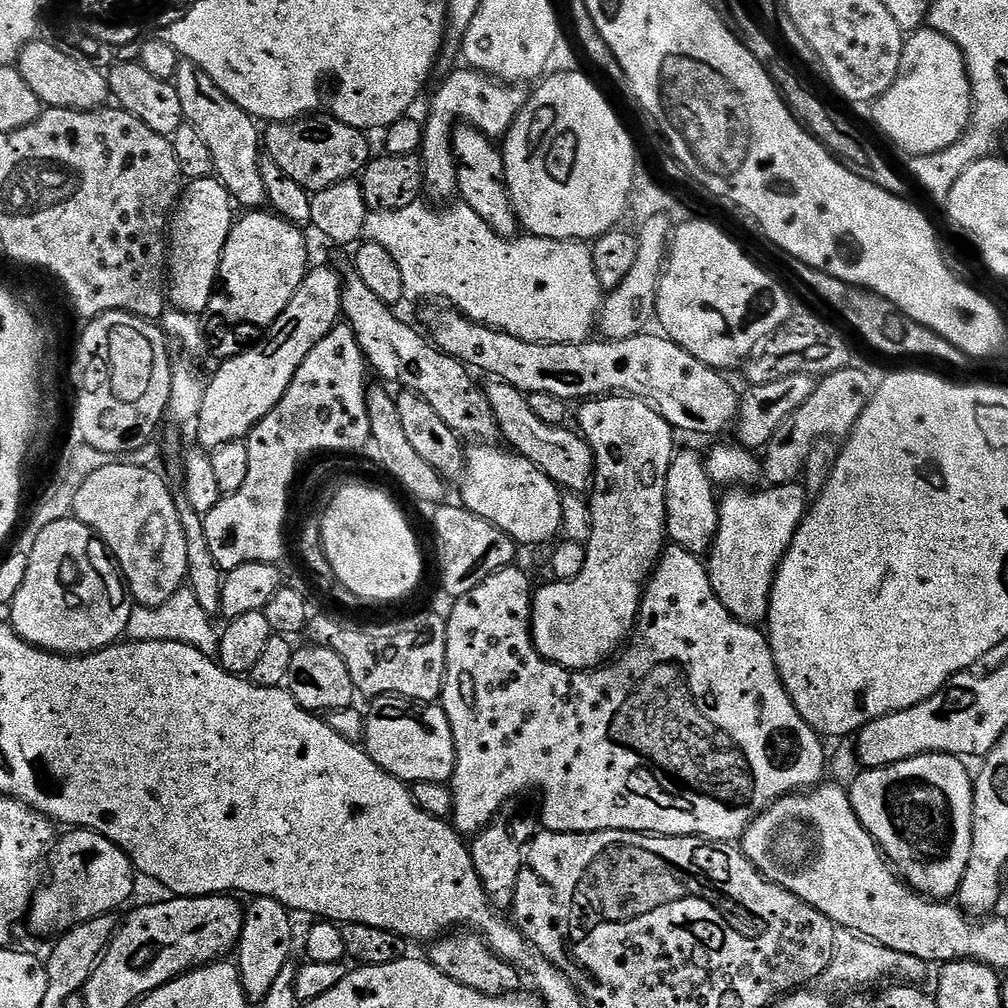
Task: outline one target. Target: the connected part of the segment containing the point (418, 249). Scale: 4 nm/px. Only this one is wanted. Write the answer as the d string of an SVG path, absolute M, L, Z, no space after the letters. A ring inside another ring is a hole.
M463 202L440 207L424 203L389 212L369 211L364 227L363 239L383 246L390 258L398 262L404 295L409 301L432 300L435 296L449 300L455 311L474 322L531 344L582 344L593 335L600 315L602 289L598 274L594 274L592 250L587 243L527 234L519 238L499 236Z

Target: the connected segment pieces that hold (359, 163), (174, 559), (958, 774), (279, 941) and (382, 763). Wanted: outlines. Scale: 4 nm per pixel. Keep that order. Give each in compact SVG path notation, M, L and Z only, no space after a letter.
M301 118L291 122L272 122L267 125L262 136L262 144L266 149L267 159L274 161L298 186L302 186L309 194L315 194L334 186L343 180L353 179L357 174L363 173L370 159L368 153L368 140L363 131L351 128L349 124L343 124L341 120L329 118L329 120L312 120L316 118Z
M105 466L94 470L94 474L86 478L86 482L78 490L74 516L104 541L104 546L114 557L119 571L126 574L131 599L137 605L151 606L167 602L179 588L185 587L188 578L186 535L179 522L179 512L174 506L174 495L164 485L163 478L155 476L150 469Z
M926 752L922 756L906 758L902 762L894 762L885 768L869 768L861 771L850 785L850 795L854 814L862 822L862 826L876 840L876 845L884 853L889 865L894 869L897 876L908 885L912 891L917 892L933 902L948 902L959 893L962 886L962 874L966 874L966 866L970 862L970 850L972 849L972 831L974 830L974 776L968 773L968 768L959 756L942 754L941 752Z
M269 896L255 897L245 907L244 925L238 945L238 967L249 1001L259 1002L266 998L266 994L270 994L270 986L274 986L278 973L282 971L282 966L293 959L292 943L296 940L296 932L292 929L292 919L294 916L289 908Z
M377 696L364 721L363 749L381 770L409 785L451 781L456 769L456 747L450 722L439 703L421 704L404 696Z

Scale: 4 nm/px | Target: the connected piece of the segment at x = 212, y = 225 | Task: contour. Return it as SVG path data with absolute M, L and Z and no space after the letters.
M207 176L201 180L193 180L180 193L180 199L170 217L170 255L168 257L168 271L166 273L166 296L170 301L173 309L189 314L204 314L208 311L208 303L211 302L214 293L218 288L218 281L220 278L220 259L224 253L224 247L228 241L228 235L234 223L234 215L232 216L232 208L234 209L234 201L229 192L226 191L224 185L219 180L212 176Z

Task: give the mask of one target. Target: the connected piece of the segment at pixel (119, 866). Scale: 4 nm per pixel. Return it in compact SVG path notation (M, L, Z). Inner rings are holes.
M68 830L52 845L51 853L46 861L47 867L52 867L52 877L45 879L36 889L32 898L32 907L26 917L27 927L32 927L40 936L63 934L75 924L84 923L96 916L115 913L132 896L136 888L138 873L132 867L132 860L110 838L102 838L102 834L91 830Z

